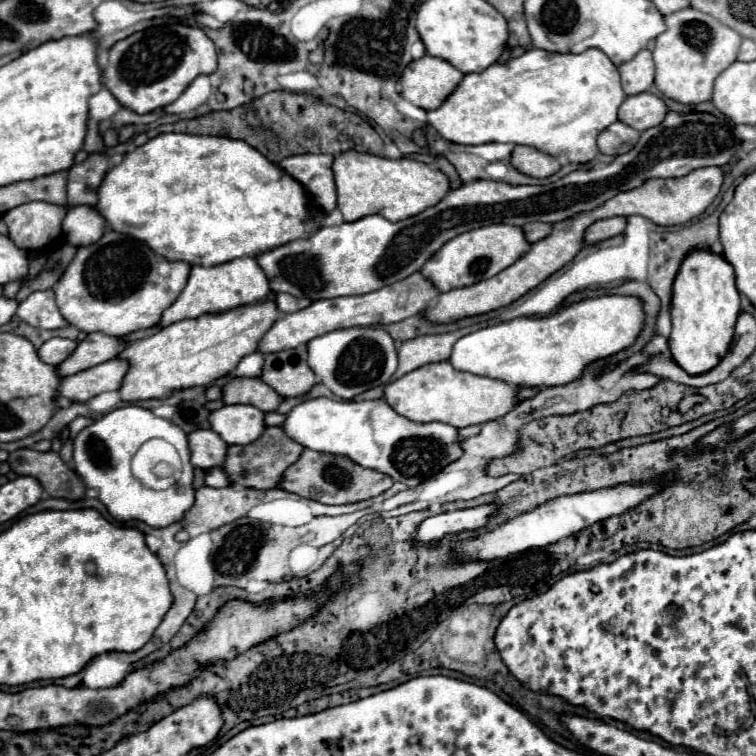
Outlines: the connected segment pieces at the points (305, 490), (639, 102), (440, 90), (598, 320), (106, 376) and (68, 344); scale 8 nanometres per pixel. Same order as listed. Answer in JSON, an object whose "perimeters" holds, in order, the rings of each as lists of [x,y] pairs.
{"perimeters":[[[[305,449],[303,455],[299,457],[297,463],[293,463],[285,471],[285,479],[281,483],[285,491],[297,493],[305,499],[313,499],[319,503],[327,505],[345,505],[345,503],[357,503],[365,499],[373,499],[381,493],[385,493],[389,487],[393,487],[393,479],[389,475],[359,467],[347,457],[337,457],[337,455],[327,455],[319,451]]],[[[639,93],[623,101],[619,107],[619,121],[635,127],[637,131],[647,131],[657,127],[665,119],[667,111],[669,109],[661,97],[653,93]]],[[[425,55],[405,67],[401,75],[401,95],[425,111],[437,109],[461,79],[463,73],[451,67],[451,63]]],[[[603,295],[603,297],[593,297],[593,299],[583,299],[579,303],[571,303],[547,317],[517,317],[505,323],[469,333],[453,345],[453,353],[449,361],[459,371],[469,371],[475,375],[499,379],[515,387],[529,387],[529,389],[557,387],[557,385],[567,385],[581,379],[583,369],[589,367],[589,363],[617,355],[619,351],[631,347],[637,341],[643,327],[645,327],[645,309],[639,297]]],[[[111,359],[111,361],[105,361],[91,369],[85,369],[81,373],[75,373],[71,377],[63,377],[59,381],[57,399],[85,403],[87,399],[91,399],[99,393],[115,391],[121,387],[121,379],[123,379],[127,367],[129,367],[127,361]]],[[[49,339],[45,341],[37,353],[39,353],[39,359],[47,365],[59,365],[65,357],[69,357],[73,353],[73,349],[77,347],[77,341],[69,341],[69,339]]]]}

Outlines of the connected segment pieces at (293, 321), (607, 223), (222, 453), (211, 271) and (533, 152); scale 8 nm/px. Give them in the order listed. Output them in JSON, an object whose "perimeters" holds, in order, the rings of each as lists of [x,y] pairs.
{"perimeters":[[[[421,273],[409,275],[407,279],[381,287],[377,291],[355,295],[355,297],[337,297],[337,299],[321,299],[313,301],[311,307],[305,307],[303,311],[285,315],[283,319],[275,321],[275,325],[265,333],[265,337],[259,343],[261,353],[275,353],[285,349],[295,349],[301,343],[309,343],[311,339],[325,335],[335,329],[345,327],[375,327],[375,325],[391,325],[397,321],[403,321],[407,317],[419,315],[433,297],[437,297],[437,287],[425,279]]],[[[609,217],[609,219],[595,221],[593,225],[587,227],[583,241],[585,241],[585,245],[597,245],[599,241],[605,241],[605,239],[611,239],[611,237],[623,233],[625,225],[627,225],[625,217]]],[[[197,429],[189,435],[191,463],[199,469],[221,467],[227,457],[227,443],[215,435],[211,429]]],[[[251,257],[233,259],[215,267],[193,267],[187,287],[183,289],[179,299],[163,313],[159,325],[167,327],[183,319],[197,319],[205,313],[225,313],[243,305],[255,305],[259,301],[265,301],[269,293],[271,289],[269,289],[267,277]]],[[[517,145],[511,153],[511,165],[529,175],[529,177],[537,177],[537,179],[543,179],[543,177],[551,177],[553,173],[557,173],[561,169],[559,161],[547,153],[541,153],[533,147],[527,147],[527,145]]]]}

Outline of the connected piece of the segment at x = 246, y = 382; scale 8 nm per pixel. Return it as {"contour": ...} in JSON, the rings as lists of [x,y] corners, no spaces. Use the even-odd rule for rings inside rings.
{"contour":[[[235,377],[223,387],[223,401],[229,405],[253,405],[259,407],[263,413],[271,413],[277,411],[281,397],[271,387],[267,387],[259,377]]]}

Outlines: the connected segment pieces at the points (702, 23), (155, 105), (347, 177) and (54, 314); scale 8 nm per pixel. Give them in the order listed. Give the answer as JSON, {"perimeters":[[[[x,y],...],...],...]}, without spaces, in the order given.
{"perimeters":[[[[693,7],[667,15],[665,25],[667,31],[655,39],[653,49],[657,89],[665,97],[685,105],[709,101],[713,95],[713,83],[719,77],[719,73],[725,71],[733,61],[737,61],[743,37],[727,25],[713,19],[711,15]]],[[[167,23],[115,43],[109,51],[109,63],[103,69],[103,85],[123,107],[135,113],[151,113],[171,105],[197,75],[211,75],[215,69],[215,47],[199,27]]],[[[345,151],[333,163],[337,183],[337,207],[345,221],[357,221],[367,215],[383,215],[389,221],[403,221],[437,205],[449,191],[449,177],[427,163],[410,157],[387,159],[369,153]]],[[[53,289],[35,291],[23,303],[19,303],[17,317],[37,329],[63,329],[69,323],[63,319],[55,305]]]]}

